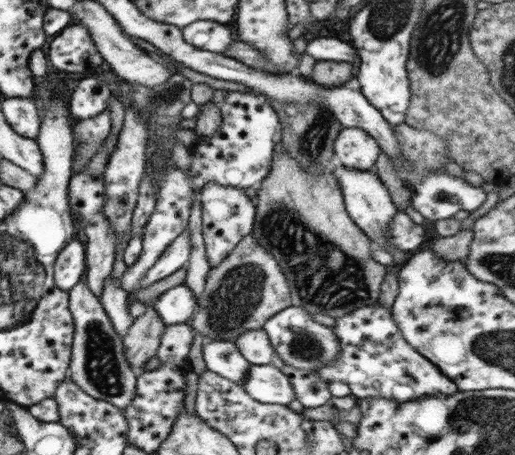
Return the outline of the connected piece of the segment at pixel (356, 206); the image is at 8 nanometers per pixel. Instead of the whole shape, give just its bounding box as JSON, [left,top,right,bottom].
[332,165,409,266]

